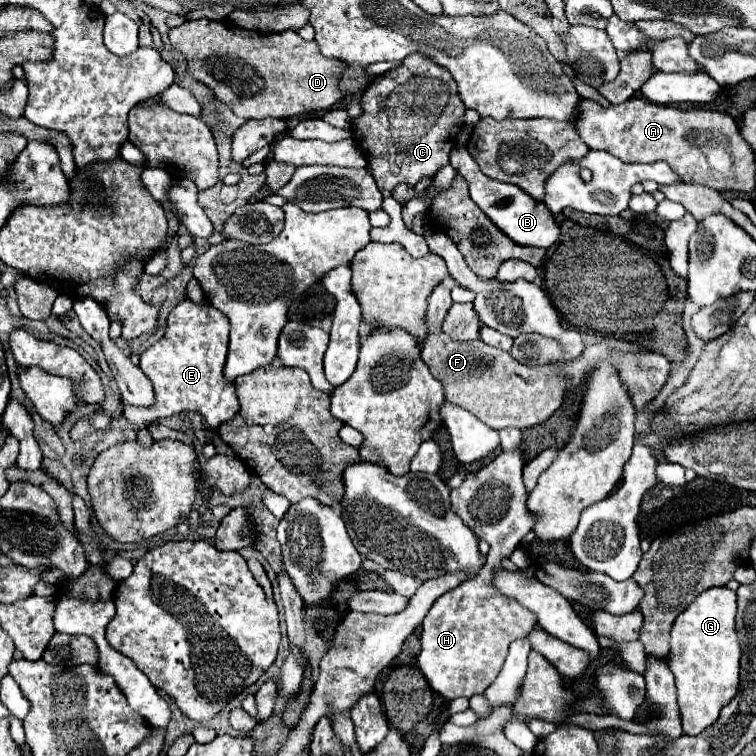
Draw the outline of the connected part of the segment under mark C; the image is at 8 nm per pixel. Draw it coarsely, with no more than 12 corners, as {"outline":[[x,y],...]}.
{"outline":[[411,54],[361,96],[351,132],[391,192],[449,164],[465,104]]}

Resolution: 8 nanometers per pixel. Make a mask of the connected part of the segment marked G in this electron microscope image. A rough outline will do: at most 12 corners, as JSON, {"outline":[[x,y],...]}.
{"outline":[[701,592],[673,622],[683,734],[739,686],[735,592]]}

